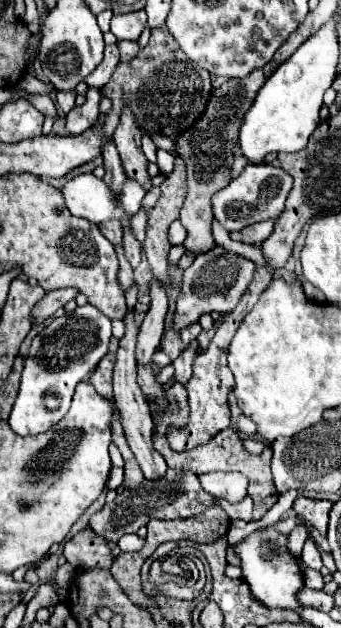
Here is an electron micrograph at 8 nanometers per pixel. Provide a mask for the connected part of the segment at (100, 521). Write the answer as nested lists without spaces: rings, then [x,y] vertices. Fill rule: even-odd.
[[[167,469],[163,479],[157,481],[143,481],[139,487],[135,489],[121,489],[121,493],[117,493],[115,501],[105,503],[101,511],[97,511],[91,517],[91,529],[99,535],[103,535],[109,541],[119,541],[125,533],[129,531],[139,531],[141,525],[149,523],[149,519],[153,515],[165,515],[165,519],[189,519],[195,515],[201,515],[207,507],[211,505],[221,505],[225,509],[225,513],[231,519],[245,519],[247,523],[251,521],[251,513],[253,513],[253,501],[247,495],[243,501],[239,503],[229,503],[227,499],[221,497],[213,497],[209,493],[205,493],[199,485],[199,479],[193,471],[179,471],[179,469]]]

